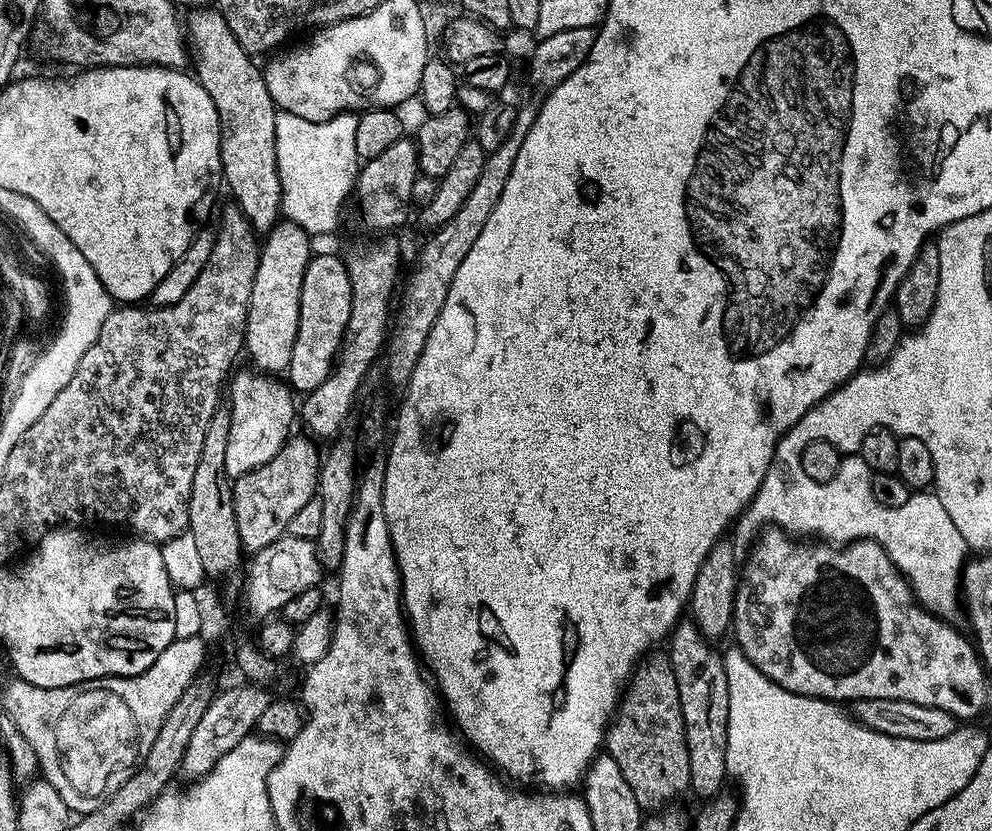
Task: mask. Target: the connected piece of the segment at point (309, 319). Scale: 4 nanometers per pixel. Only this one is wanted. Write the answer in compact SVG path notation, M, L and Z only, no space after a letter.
M313 255L306 268L302 282L302 298L300 299L300 313L298 314L298 334L294 342L294 350L290 358L290 366L286 373L286 380L297 393L307 394L318 390L331 375L334 365L340 355L340 346L344 343L344 331L350 322L350 302L352 301L352 287L348 277L348 266L343 259L336 256Z

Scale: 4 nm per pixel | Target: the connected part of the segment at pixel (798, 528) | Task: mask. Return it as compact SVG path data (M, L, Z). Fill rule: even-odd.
M859 454L845 455L838 474L825 484L800 474L796 484L789 488L772 483L760 488L746 509L746 520L764 524L760 526L775 526L800 538L819 538L832 546L873 540L884 548L896 571L908 581L921 608L941 620L956 622L962 616L962 577L970 556L968 543L958 534L958 526L954 526L950 514L946 514L946 506L931 491L913 491L906 506L878 506L874 502L873 475L872 468L866 466Z

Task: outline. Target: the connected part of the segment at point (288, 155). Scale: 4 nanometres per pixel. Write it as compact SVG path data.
M341 112L337 119L321 124L298 118L298 114L276 113L276 161L282 182L282 216L285 221L296 224L308 233L309 237L328 236L340 224L340 207L347 196L349 199L362 167L358 150L354 150L357 131L358 115L350 112Z

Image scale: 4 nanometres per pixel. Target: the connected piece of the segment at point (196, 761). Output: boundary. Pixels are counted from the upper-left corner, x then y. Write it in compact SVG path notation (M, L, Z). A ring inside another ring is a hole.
M244 684L242 688L220 691L213 697L205 714L202 714L197 729L191 734L190 743L180 763L179 777L187 782L198 782L212 772L214 766L245 737L251 735L264 715L264 711L274 701L263 687Z

